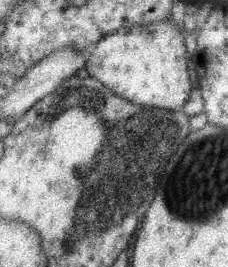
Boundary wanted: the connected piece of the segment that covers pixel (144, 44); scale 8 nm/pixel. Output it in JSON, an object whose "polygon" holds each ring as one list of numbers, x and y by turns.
{"polygon":[[174,20,114,30,90,48,85,65,88,77,102,81,112,93,122,96,128,103,181,111,193,91,188,73,185,36]]}

